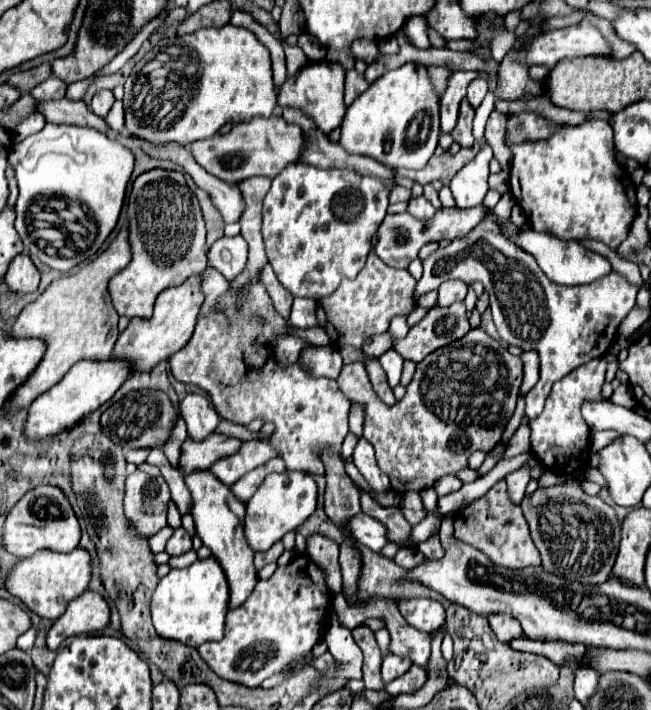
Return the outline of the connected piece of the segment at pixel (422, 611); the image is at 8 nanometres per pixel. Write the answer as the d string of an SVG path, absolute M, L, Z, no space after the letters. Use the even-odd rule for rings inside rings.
M431 598L401 600L399 610L403 618L421 632L433 632L445 624L445 608Z

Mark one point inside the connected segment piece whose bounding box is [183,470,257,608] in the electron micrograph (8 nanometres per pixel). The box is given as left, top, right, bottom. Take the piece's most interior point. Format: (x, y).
(219, 516)

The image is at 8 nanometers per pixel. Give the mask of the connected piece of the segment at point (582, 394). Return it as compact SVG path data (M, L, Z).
M591 358L587 364L575 368L565 378L557 380L553 384L551 394L547 396L545 410L541 416L529 422L531 426L531 450L541 460L543 466L547 466L553 472L571 474L583 466L587 460L587 448L589 448L589 426L583 420L579 406L587 396L601 396L601 386L605 382L605 358Z

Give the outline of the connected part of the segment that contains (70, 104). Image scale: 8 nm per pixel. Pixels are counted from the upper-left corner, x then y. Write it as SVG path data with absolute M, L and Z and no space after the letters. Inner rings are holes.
M57 100L57 102L43 102L37 106L39 112L45 114L47 122L55 122L55 124L75 124L75 126L91 126L99 132L105 132L109 136L115 136L113 130L109 128L109 124L105 122L105 118L93 114L89 110L89 106L83 100Z

